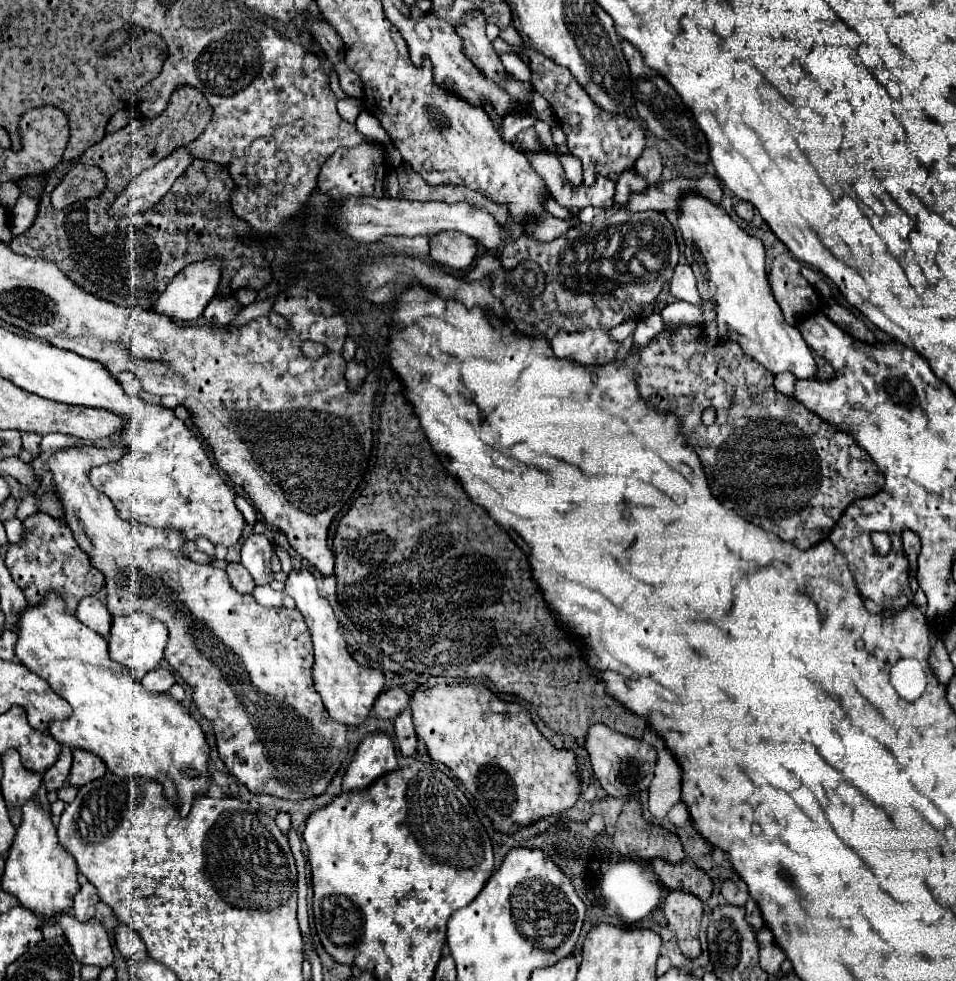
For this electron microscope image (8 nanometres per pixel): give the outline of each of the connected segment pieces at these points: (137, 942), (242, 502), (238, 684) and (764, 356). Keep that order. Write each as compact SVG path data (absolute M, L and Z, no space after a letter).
M119 923L119 927L115 929L115 941L127 959L133 959L133 961L149 959L149 953L145 949L145 943L141 941L141 937L137 937L137 933L133 933L133 929L129 929L125 923Z
M239 493L239 495L237 495L237 499L235 499L235 503L237 503L239 511L243 513L245 521L247 521L249 525L253 525L253 523L255 523L255 519L257 519L257 513L255 513L255 507L249 503L249 499L245 499L245 497Z
M69 447L55 451L47 459L67 525L79 547L89 555L91 565L105 575L107 609L111 615L143 611L167 625L169 641L165 647L165 659L183 681L193 687L193 701L213 723L217 751L223 763L251 793L269 793L291 801L323 793L347 759L349 727L339 723L339 743L333 743L335 723L331 721L321 695L313 689L313 645L301 613L297 609L265 607L257 603L251 593L237 593L225 569L199 565L185 557L185 537L177 533L177 529L159 529L117 517L111 499L89 483L87 471L93 465L117 461L125 453L127 447Z
M693 193L681 199L679 227L685 239L687 263L699 283L699 295L701 299L715 303L719 337L739 343L749 357L773 375L791 371L797 379L815 379L817 363L813 353L799 329L785 321L771 291L763 243L745 233L719 205Z

